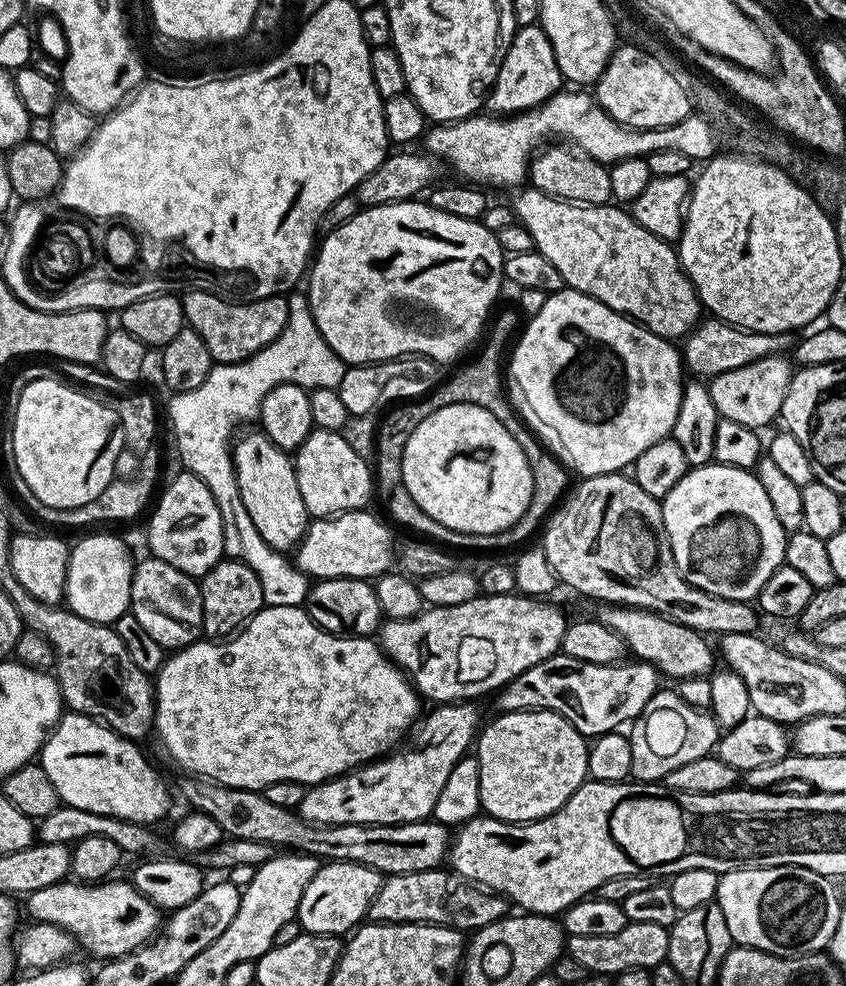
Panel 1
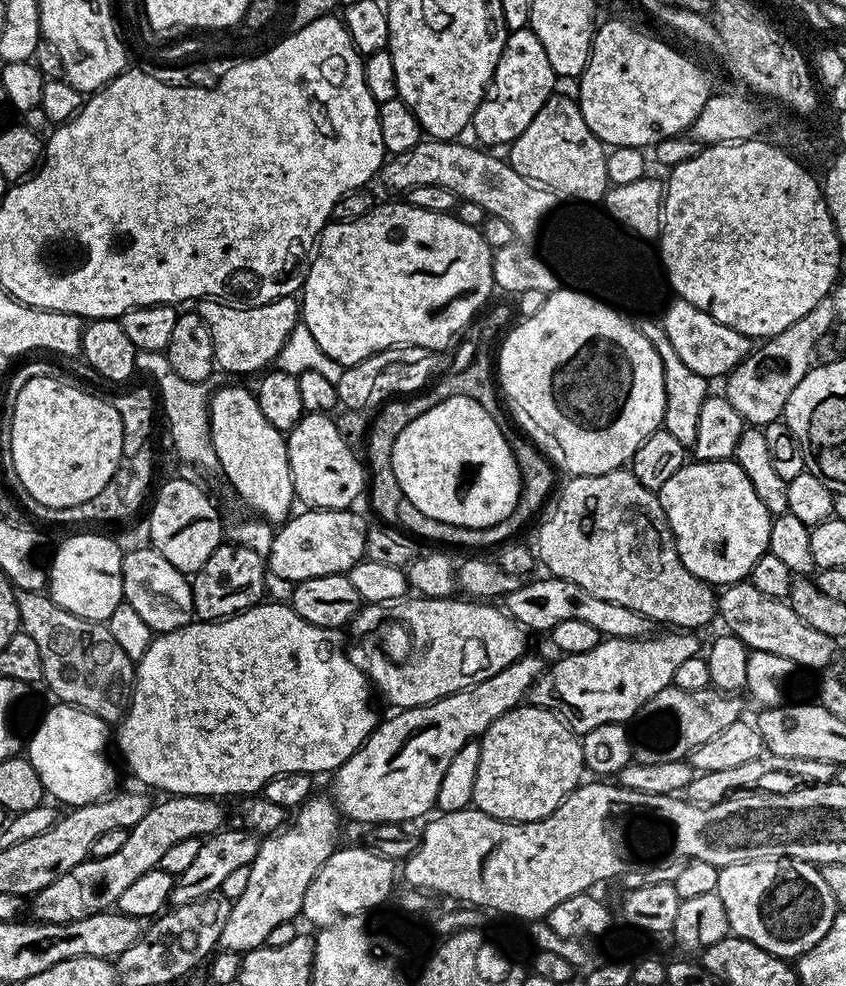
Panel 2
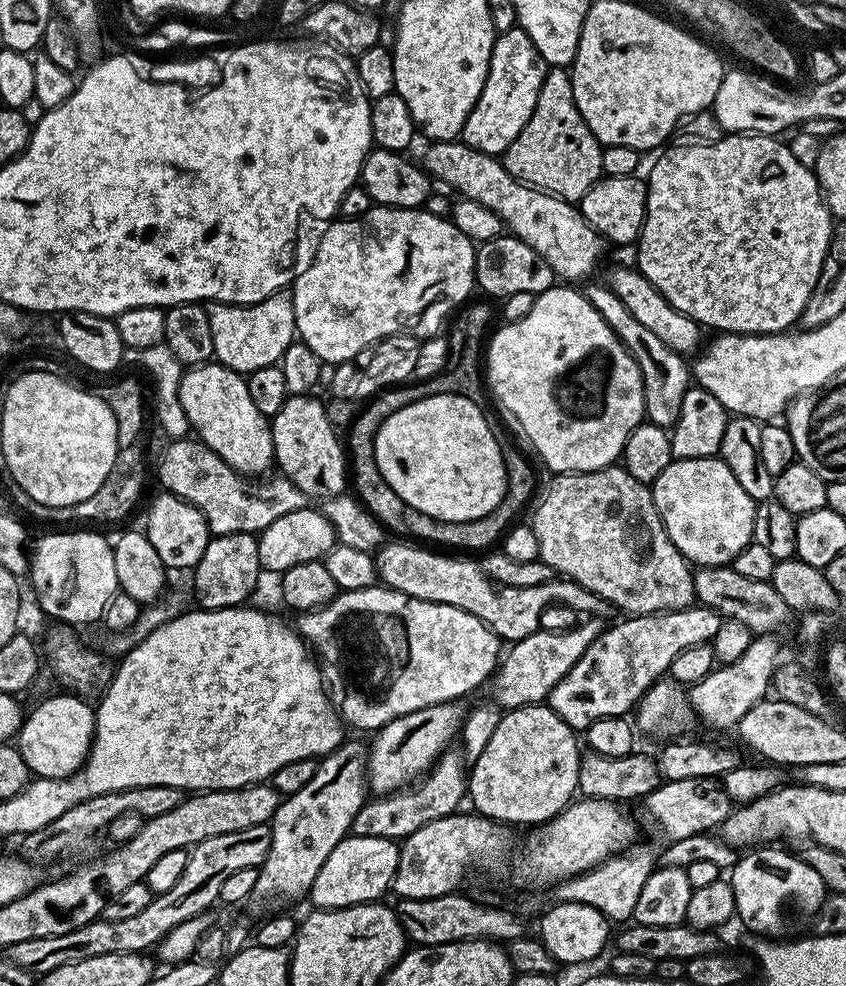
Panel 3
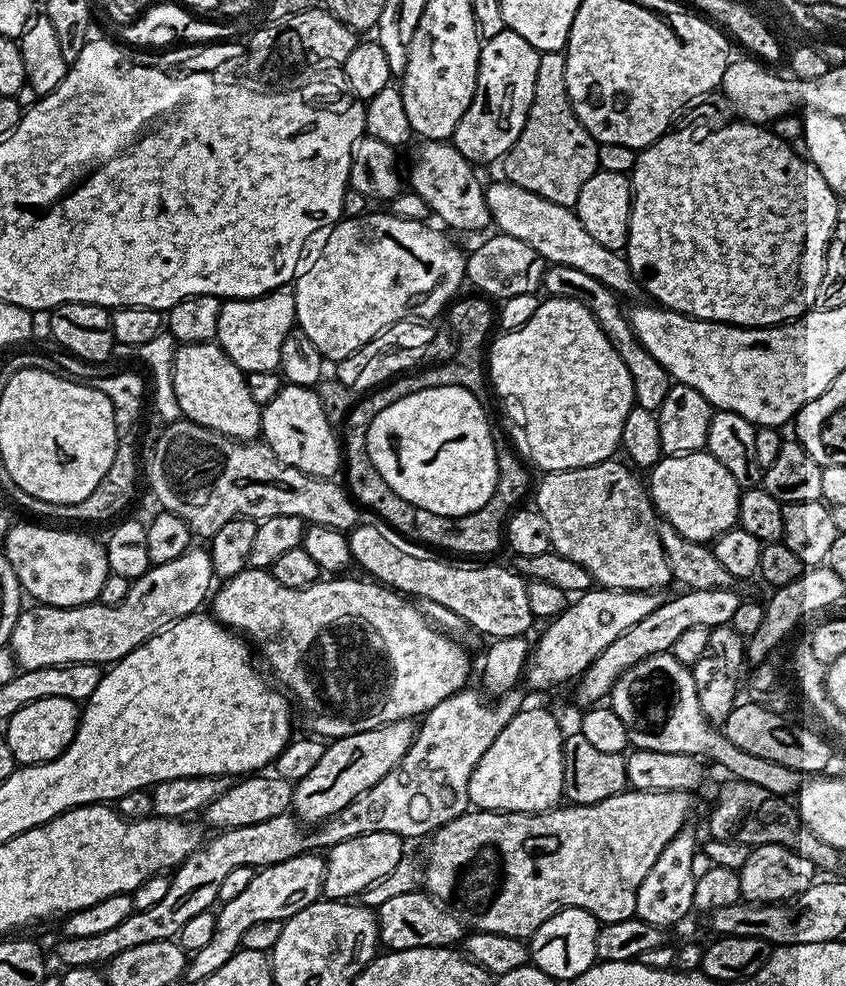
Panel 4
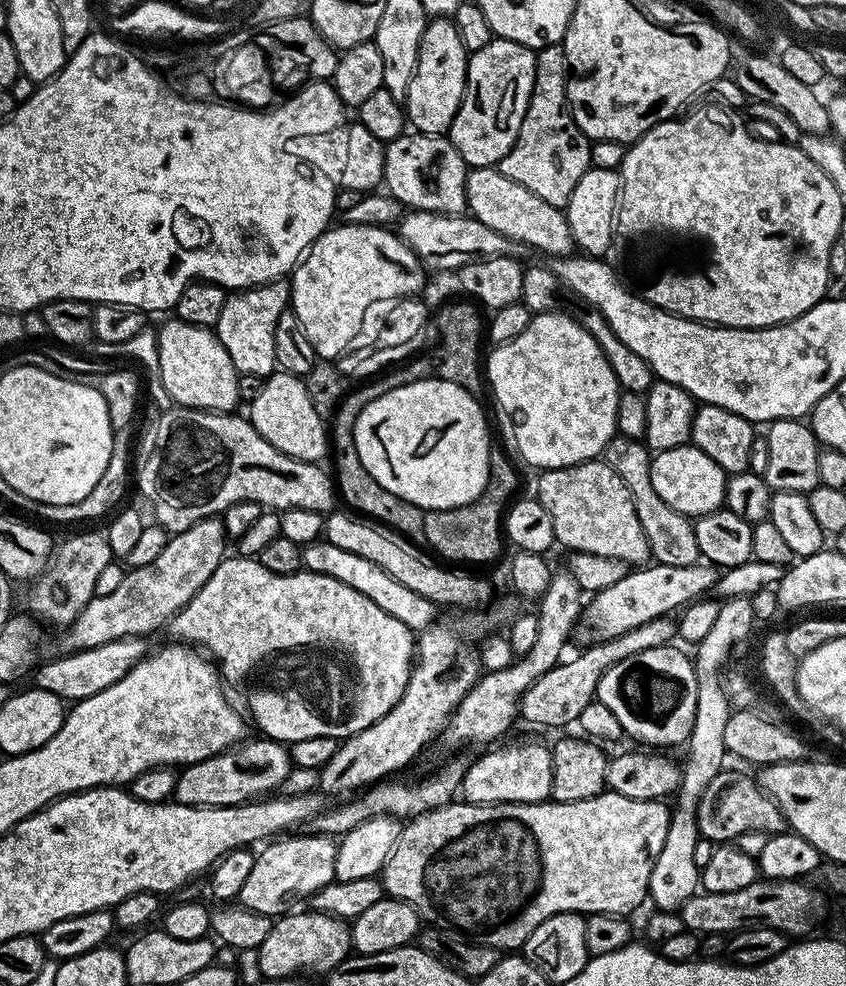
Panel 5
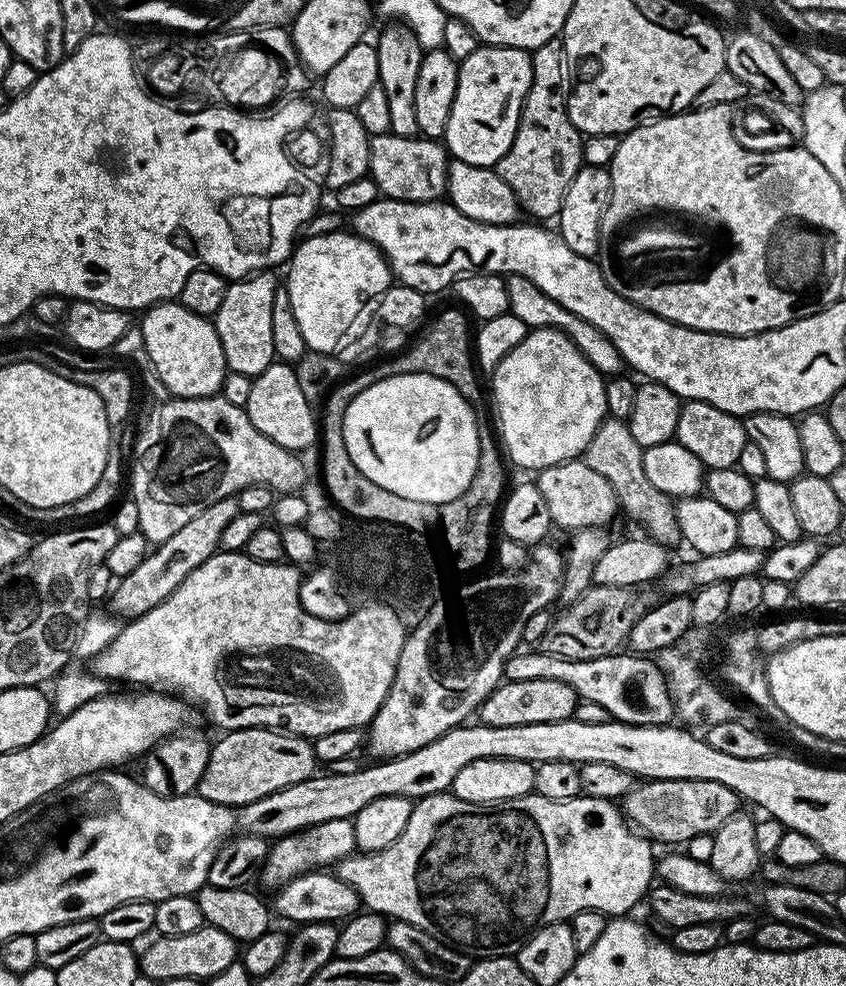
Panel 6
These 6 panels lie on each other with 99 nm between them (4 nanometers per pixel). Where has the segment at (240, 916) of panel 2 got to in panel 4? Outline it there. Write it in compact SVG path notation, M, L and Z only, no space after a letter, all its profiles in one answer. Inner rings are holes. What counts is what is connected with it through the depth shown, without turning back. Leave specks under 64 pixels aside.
M411 719L393 720L381 728L333 739L318 761L318 766L296 785L292 799L295 815L305 822L319 822L350 806L370 786L374 786L408 752L416 736L417 725Z

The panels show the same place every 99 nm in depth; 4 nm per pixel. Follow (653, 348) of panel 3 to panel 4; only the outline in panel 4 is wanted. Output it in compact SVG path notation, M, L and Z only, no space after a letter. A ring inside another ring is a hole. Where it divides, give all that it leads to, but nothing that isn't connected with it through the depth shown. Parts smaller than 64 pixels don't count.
M553 264L545 267L543 291L549 297L567 296L573 300L582 300L587 303L589 310L594 314L598 326L608 335L608 341L618 350L622 362L626 362L626 370L630 370L630 378L634 382L635 403L639 407L656 412L662 406L662 398L666 398L666 390L670 386L668 372L660 365L658 358L638 342L632 329L632 321L626 315L626 308L620 305L621 297L610 291L605 284L598 282L598 278L590 278L590 274L582 274L582 270L574 270L574 266Z

